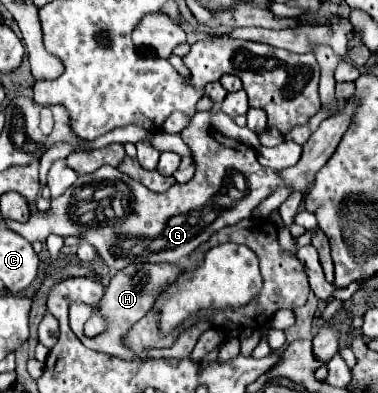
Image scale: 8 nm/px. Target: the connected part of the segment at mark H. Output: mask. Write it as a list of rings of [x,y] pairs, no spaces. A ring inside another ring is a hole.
[[[129,264],[129,268],[123,268],[121,272],[117,272],[111,278],[109,288],[107,288],[107,292],[101,298],[97,308],[93,308],[89,304],[83,304],[83,302],[73,302],[71,304],[69,320],[71,320],[73,332],[91,350],[107,352],[111,356],[117,356],[117,358],[129,360],[129,362],[141,362],[139,356],[130,350],[125,350],[123,336],[143,314],[149,312],[149,304],[153,304],[153,296],[157,296],[157,292],[161,292],[161,288],[165,288],[165,284],[169,284],[169,280],[173,280],[173,276],[177,276],[177,272],[181,272],[181,270],[175,264]],[[93,310],[97,310],[105,318],[105,332],[93,336],[93,338],[87,338],[85,332],[83,332],[83,326],[93,316]]]

